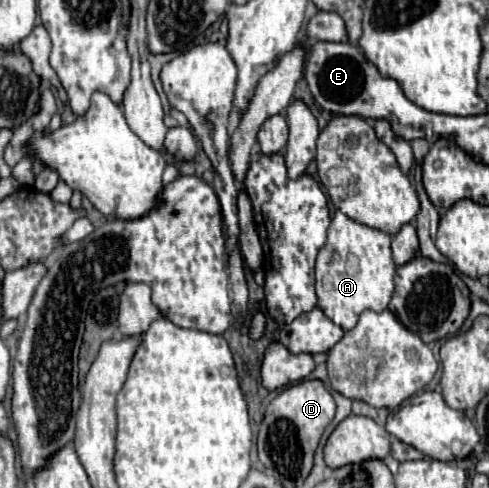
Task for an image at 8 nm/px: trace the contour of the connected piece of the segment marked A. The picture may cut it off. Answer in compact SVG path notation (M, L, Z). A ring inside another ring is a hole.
M336 211L328 227L328 241L318 251L318 259L316 259L316 295L318 295L318 307L324 311L324 315L336 325L340 325L344 331L354 329L362 311L368 311L368 309L384 311L388 307L394 293L394 273L396 273L396 265L392 261L390 235L372 227L360 225L348 219L344 213Z

